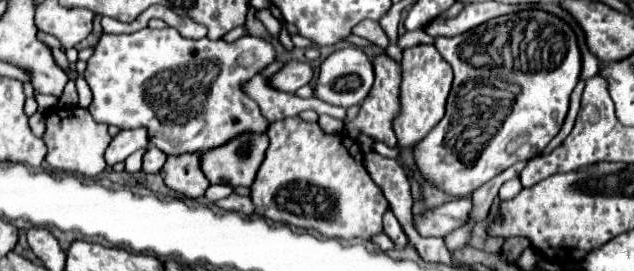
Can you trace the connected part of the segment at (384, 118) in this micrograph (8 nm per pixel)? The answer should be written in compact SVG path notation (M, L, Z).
M379 54L373 58L373 66L375 66L375 84L369 92L369 96L365 98L365 102L361 104L361 112L355 120L351 122L345 122L345 134L351 136L353 140L361 134L367 134L371 136L373 140L381 140L385 142L387 146L397 146L397 138L395 138L395 132L393 132L393 118L397 116L399 112L399 84L401 84L401 66L389 58L387 54Z

